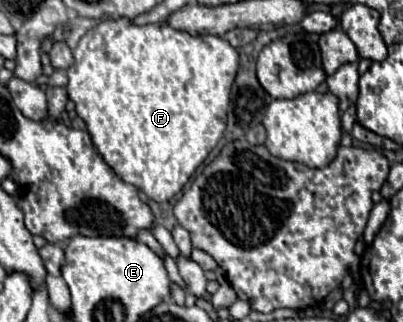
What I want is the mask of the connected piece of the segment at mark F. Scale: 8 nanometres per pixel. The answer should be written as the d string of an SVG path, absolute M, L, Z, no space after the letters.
M129 18L103 20L73 50L75 64L67 70L67 94L85 122L95 150L127 184L137 186L155 202L169 202L187 184L225 132L229 88L237 74L239 54L219 36L189 36L167 24L135 26Z

